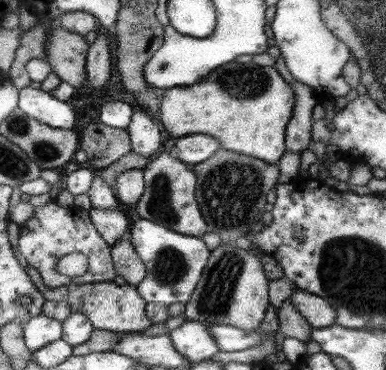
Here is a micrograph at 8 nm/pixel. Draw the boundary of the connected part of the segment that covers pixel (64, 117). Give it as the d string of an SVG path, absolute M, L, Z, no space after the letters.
M29 86L19 89L18 109L26 116L58 130L72 130L74 110L66 101L57 100L50 92Z

